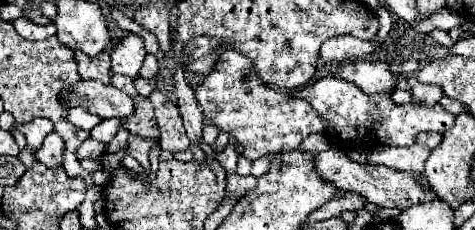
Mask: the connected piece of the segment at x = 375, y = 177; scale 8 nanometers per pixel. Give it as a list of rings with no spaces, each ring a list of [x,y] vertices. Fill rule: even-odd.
[[[335,146],[317,154],[315,170],[327,182],[333,182],[343,192],[357,192],[363,198],[367,198],[367,202],[371,202],[379,208],[405,210],[405,208],[411,208],[413,204],[437,198],[437,194],[433,194],[433,190],[423,190],[419,180],[415,176],[411,176],[409,172],[399,172],[399,170],[393,170],[393,168],[387,168],[387,166],[373,166],[373,164],[353,162],[353,160],[347,158],[347,154],[343,150],[335,150]]]

